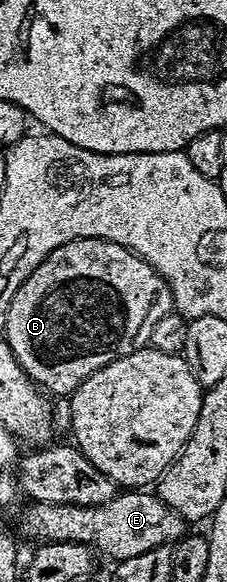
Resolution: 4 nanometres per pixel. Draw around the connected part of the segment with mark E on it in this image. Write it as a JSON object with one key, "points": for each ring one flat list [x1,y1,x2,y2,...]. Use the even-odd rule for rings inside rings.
{"points":[[125,489,113,495,111,501,103,505,47,505,46,503,30,502,29,508,21,515,21,531,29,539,37,539,41,543,58,543,59,541,71,541,82,543,93,548,94,552,106,555,112,561,139,557,139,553,147,553,156,547,172,545,186,534,187,523,179,513,169,508,161,498,149,489]]}

